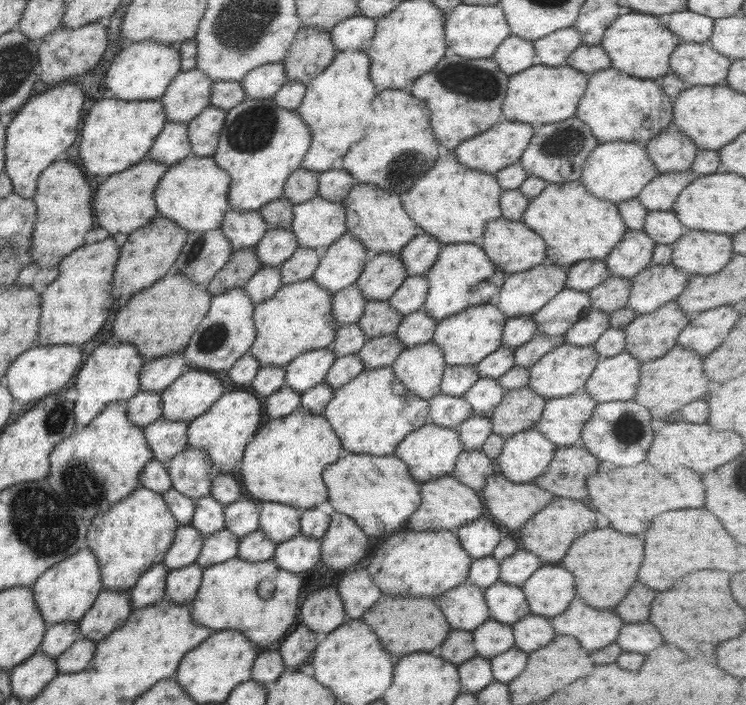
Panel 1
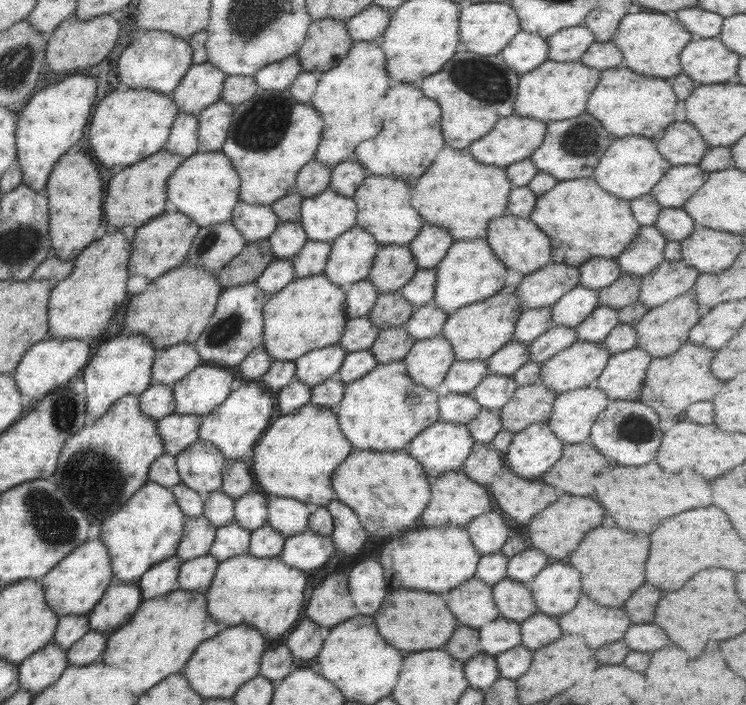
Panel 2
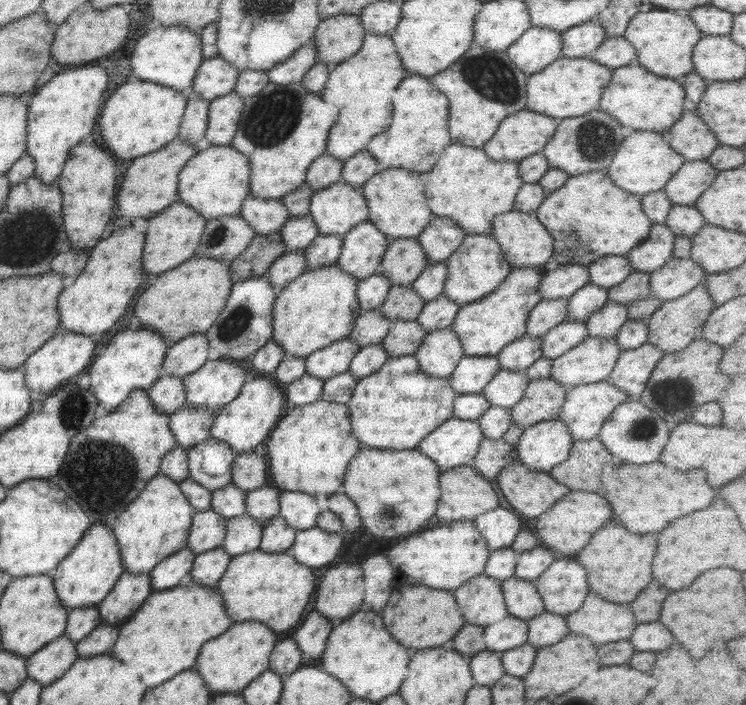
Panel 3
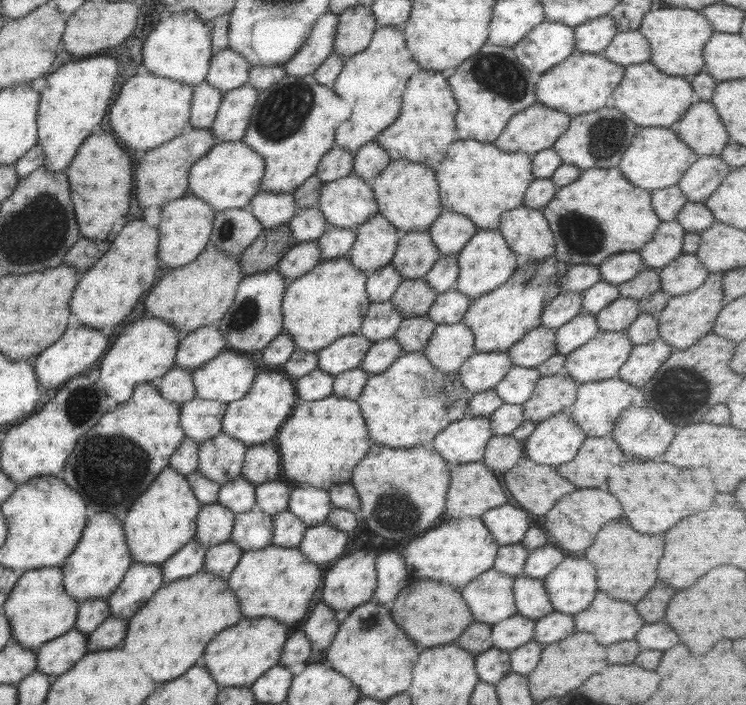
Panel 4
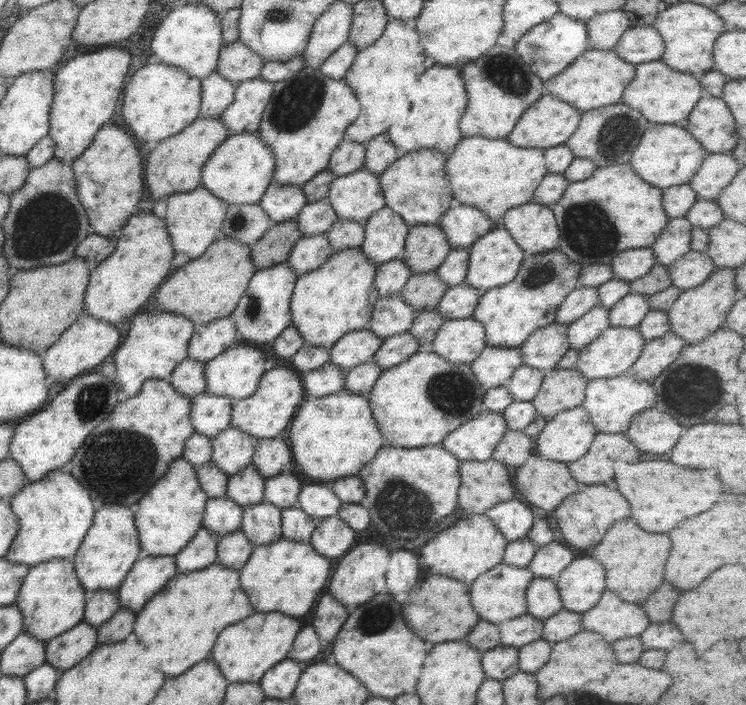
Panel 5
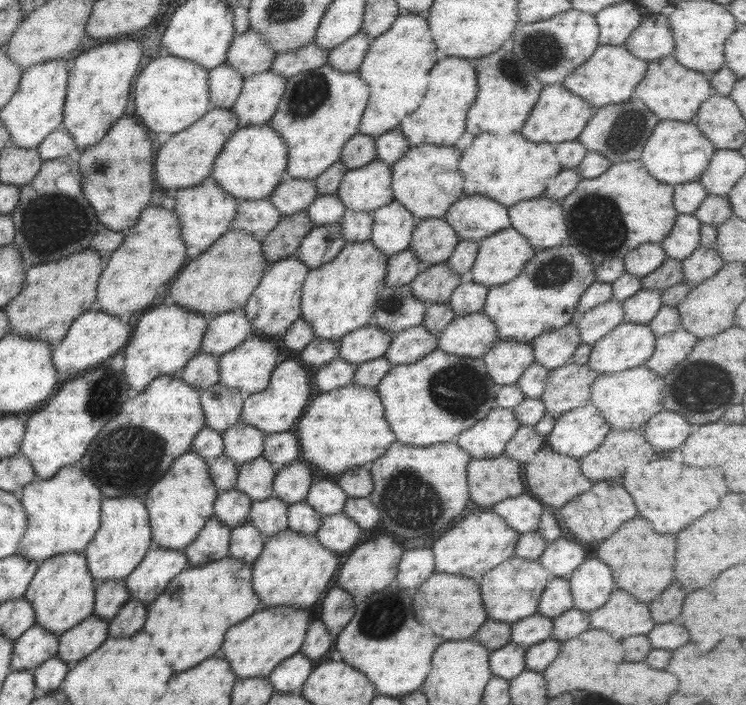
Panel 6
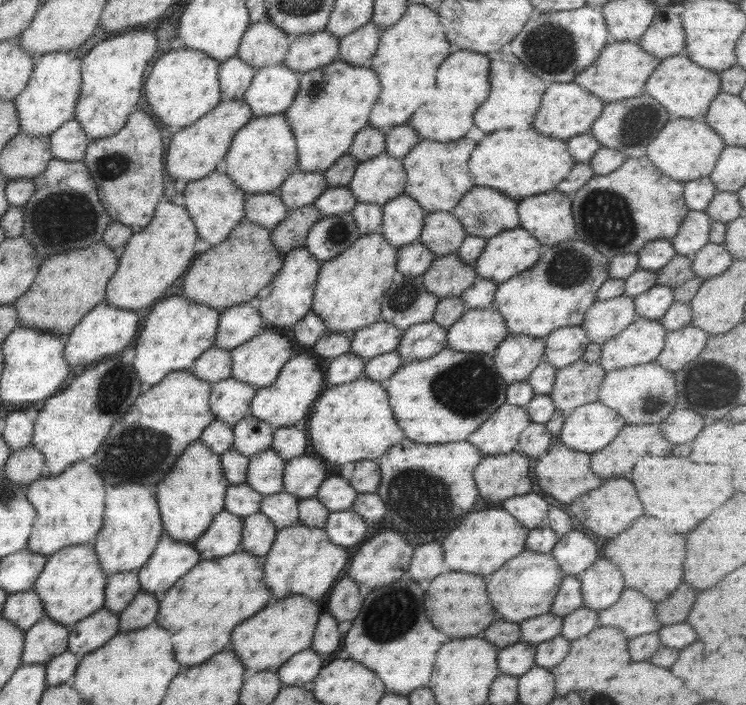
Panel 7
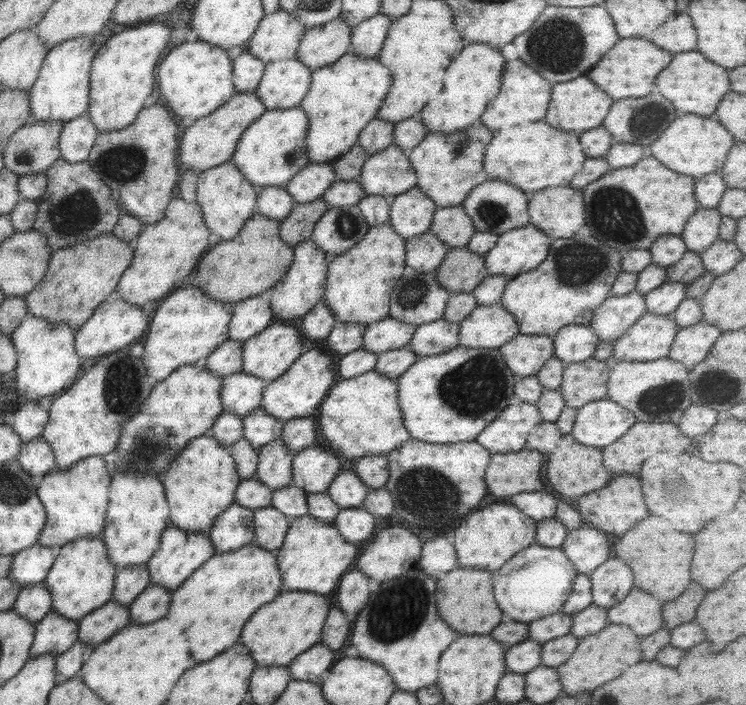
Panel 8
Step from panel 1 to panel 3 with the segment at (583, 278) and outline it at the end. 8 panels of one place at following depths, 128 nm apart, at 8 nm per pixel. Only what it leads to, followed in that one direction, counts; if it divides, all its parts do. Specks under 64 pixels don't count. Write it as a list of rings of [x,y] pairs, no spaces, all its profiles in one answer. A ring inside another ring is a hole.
[[[607,255],[589,264],[589,283],[608,289],[619,284],[632,273],[632,266],[625,256]]]

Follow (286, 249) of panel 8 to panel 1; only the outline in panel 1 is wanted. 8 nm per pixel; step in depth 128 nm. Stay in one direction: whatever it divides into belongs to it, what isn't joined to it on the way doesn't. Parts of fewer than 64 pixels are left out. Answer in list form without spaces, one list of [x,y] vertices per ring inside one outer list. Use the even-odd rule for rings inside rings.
[[[166,274],[151,286],[135,292],[119,308],[112,322],[112,341],[132,344],[143,360],[182,351],[197,325],[205,318],[211,297],[207,287],[181,274]]]

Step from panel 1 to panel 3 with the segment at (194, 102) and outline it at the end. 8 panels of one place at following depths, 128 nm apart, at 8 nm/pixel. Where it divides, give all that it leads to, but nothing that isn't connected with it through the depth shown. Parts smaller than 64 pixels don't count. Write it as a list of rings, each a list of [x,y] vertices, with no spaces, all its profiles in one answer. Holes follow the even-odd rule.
[[[204,58],[197,67],[192,85],[184,93],[193,93],[211,102],[214,98],[232,91],[238,73],[238,68],[224,58]]]

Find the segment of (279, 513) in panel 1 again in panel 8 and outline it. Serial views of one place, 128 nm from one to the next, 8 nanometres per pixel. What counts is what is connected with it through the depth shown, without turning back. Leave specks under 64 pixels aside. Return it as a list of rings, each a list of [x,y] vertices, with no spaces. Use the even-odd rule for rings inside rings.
[[[341,470],[329,483],[325,494],[341,509],[353,509],[364,501],[369,488],[353,471]]]

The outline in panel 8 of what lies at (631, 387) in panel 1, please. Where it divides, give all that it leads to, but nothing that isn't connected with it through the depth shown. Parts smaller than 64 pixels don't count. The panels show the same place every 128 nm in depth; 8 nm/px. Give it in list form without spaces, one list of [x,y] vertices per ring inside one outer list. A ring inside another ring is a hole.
[[[703,321],[680,328],[666,357],[691,369],[707,356],[721,333],[722,330]]]

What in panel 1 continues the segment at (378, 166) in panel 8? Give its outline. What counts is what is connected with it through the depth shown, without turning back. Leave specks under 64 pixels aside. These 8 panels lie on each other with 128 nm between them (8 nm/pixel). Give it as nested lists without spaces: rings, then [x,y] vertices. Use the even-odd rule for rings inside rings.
[[[315,196],[293,205],[292,215],[289,230],[301,248],[322,251],[346,232],[341,202]]]

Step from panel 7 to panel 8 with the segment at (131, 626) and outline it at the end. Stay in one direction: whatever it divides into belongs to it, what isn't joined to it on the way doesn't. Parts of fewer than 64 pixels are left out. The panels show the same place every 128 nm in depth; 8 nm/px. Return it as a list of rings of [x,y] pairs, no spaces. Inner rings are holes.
[[[149,584],[128,604],[129,624],[145,625],[161,618],[169,606],[170,591],[159,585]]]

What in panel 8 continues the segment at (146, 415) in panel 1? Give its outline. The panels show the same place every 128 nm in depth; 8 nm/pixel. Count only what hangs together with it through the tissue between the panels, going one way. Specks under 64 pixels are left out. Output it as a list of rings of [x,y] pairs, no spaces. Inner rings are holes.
[[[227,339],[202,361],[202,365],[222,378],[239,373],[241,368],[242,343]]]

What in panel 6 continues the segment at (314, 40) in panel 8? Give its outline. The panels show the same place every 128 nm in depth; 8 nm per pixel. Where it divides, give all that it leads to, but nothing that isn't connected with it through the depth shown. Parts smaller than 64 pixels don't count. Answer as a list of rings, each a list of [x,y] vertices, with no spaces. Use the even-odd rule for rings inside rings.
[[[312,41],[307,46],[275,54],[269,71],[287,79],[294,74],[325,65],[327,55],[326,50],[317,48]]]

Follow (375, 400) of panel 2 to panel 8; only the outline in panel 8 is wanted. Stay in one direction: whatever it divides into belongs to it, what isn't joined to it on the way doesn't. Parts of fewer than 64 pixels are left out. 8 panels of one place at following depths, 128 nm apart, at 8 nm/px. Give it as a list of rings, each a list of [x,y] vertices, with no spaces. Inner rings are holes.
[[[455,347],[418,359],[394,380],[401,422],[410,439],[451,445],[474,441],[476,436],[514,401],[516,377],[496,349]]]

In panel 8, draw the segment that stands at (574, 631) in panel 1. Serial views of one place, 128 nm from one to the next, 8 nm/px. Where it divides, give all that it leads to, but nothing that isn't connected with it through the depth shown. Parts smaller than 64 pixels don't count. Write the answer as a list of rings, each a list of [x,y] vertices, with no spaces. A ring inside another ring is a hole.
[[[635,587],[621,602],[610,606],[606,611],[608,623],[628,626],[638,637],[647,636],[664,626],[661,604],[653,595]]]

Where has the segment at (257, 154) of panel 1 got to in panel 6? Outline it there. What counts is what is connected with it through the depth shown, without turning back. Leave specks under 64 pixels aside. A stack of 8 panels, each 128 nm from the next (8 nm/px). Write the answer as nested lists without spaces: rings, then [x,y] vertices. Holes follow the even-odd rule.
[[[321,65],[319,68],[306,70],[287,78],[277,110],[267,122],[270,129],[280,135],[288,151],[285,177],[313,181],[323,173],[323,170],[337,161],[342,146],[358,132],[360,118],[365,105],[368,104],[368,98],[369,87],[356,72],[338,71],[329,65]]]

